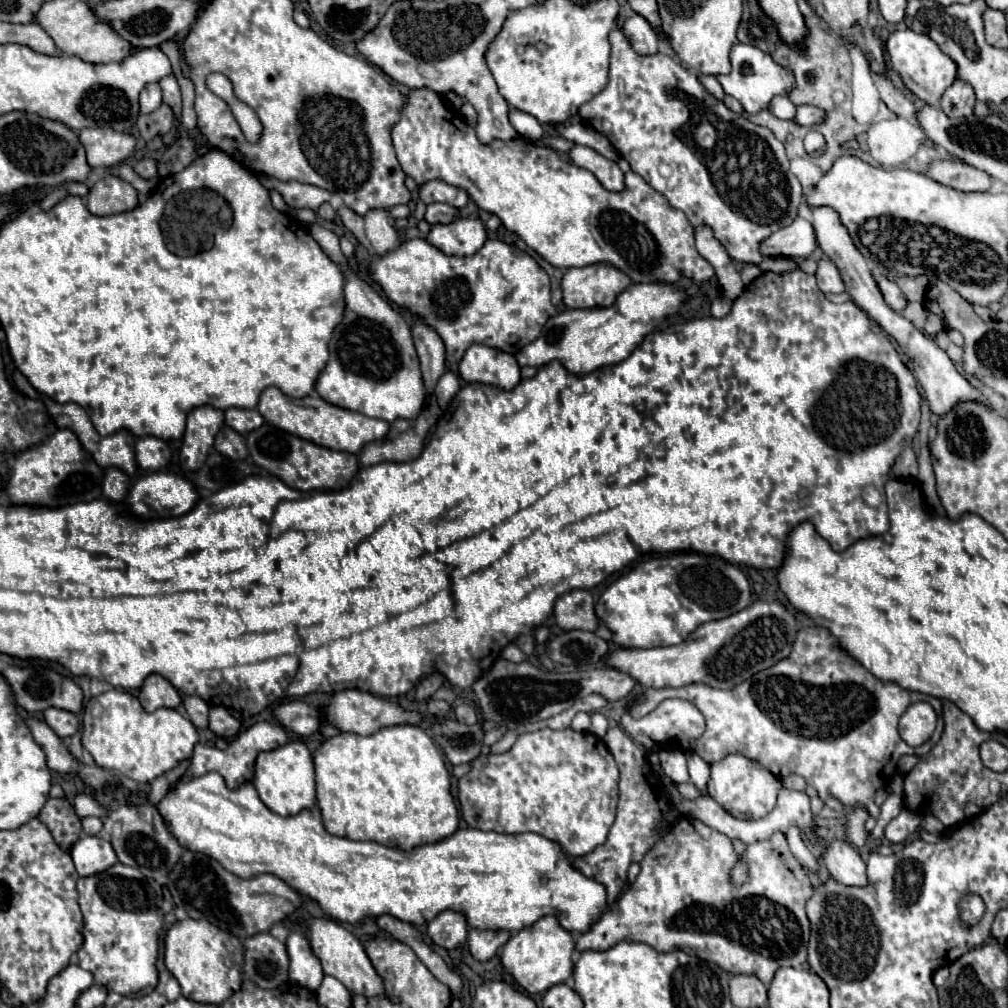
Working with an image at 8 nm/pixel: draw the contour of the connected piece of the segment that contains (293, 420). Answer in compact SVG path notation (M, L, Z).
M267 387L261 393L257 411L265 417L267 423L271 423L277 429L283 429L291 435L297 435L305 441L311 441L315 445L333 449L333 451L345 451L345 453L359 453L363 445L379 441L387 435L389 425L381 419L367 417L363 413L355 413L337 405L331 405L323 401L321 397L303 397L303 399L293 399L285 395L279 387Z

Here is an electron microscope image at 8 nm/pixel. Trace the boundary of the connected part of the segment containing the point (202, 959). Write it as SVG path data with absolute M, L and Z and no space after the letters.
M187 917L175 921L165 933L165 967L179 981L183 997L221 1005L241 987L243 943L229 931L223 931L205 919Z

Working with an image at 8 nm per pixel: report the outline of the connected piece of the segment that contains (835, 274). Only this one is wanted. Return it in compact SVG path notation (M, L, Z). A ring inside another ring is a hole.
M821 259L819 261L819 267L817 267L817 283L819 283L819 289L823 293L843 293L845 291L845 285L843 285L843 279L839 275L839 269L835 267L835 263L831 263L829 259Z

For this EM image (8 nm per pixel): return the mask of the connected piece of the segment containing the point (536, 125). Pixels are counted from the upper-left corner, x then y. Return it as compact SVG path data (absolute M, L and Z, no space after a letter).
M509 109L509 121L515 127L515 131L521 137L525 137L525 139L539 139L545 133L545 129L541 127L541 123L533 115L529 115L525 111Z

